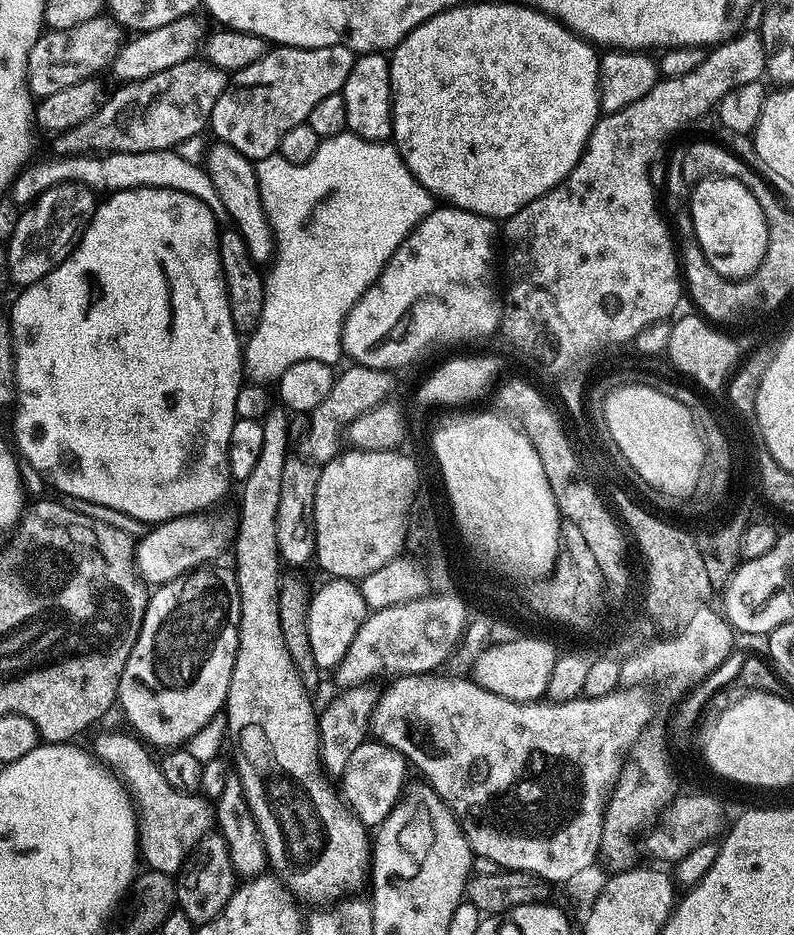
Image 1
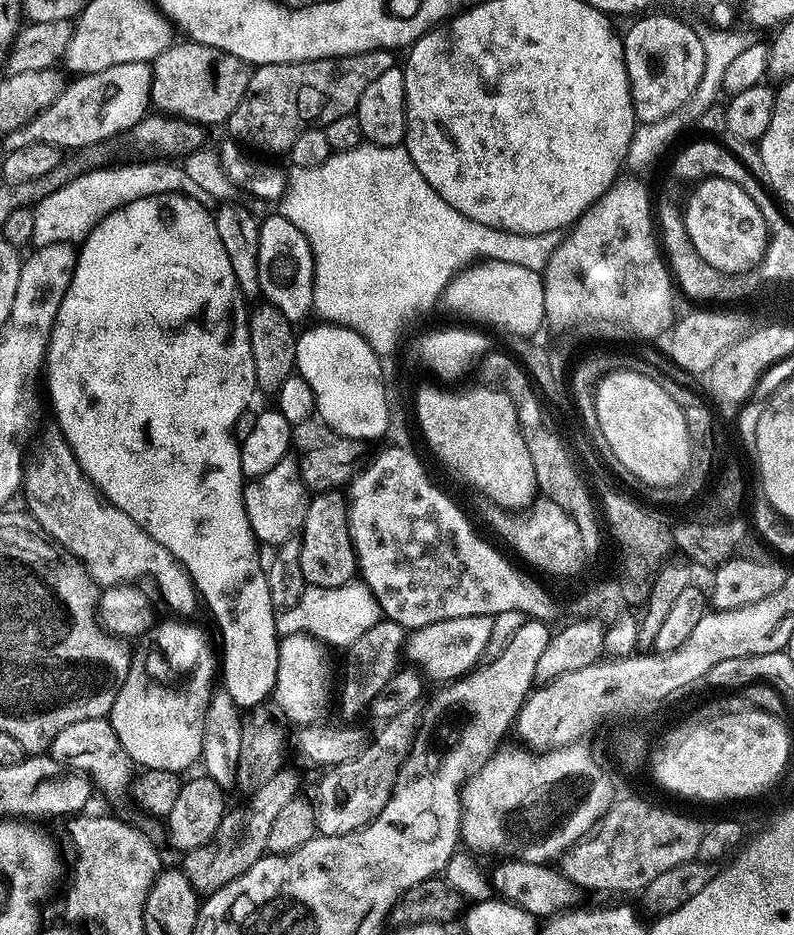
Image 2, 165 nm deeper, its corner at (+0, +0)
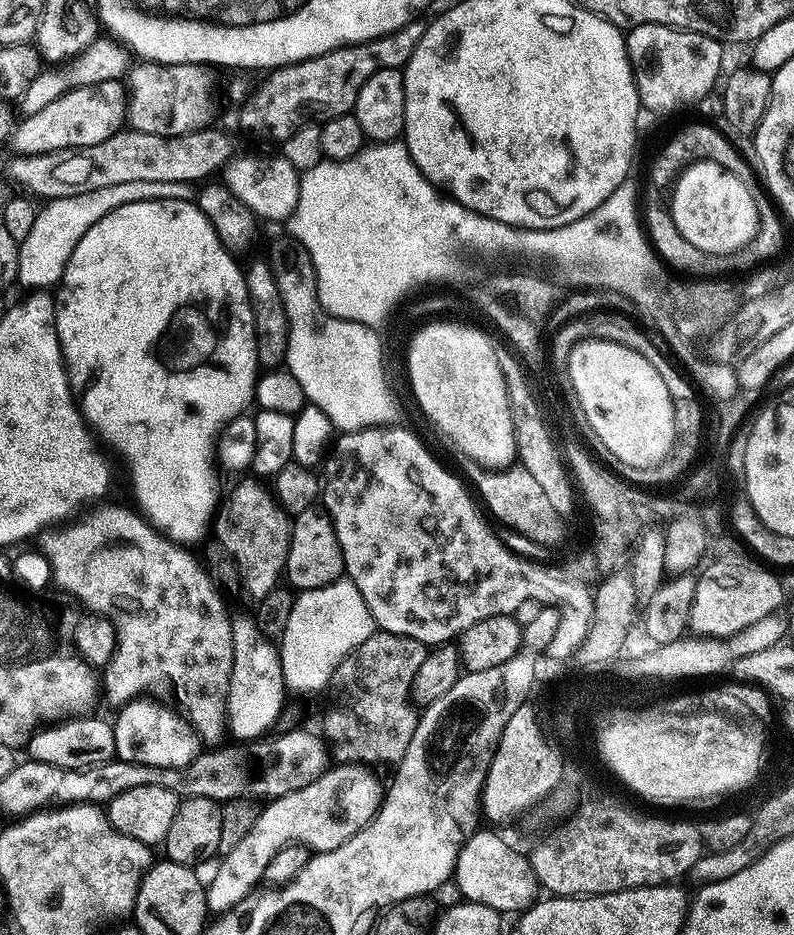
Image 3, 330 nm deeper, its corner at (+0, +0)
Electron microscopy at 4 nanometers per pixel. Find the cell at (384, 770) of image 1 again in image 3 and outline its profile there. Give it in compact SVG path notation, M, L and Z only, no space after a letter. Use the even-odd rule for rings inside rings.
M363 765L332 766L316 779L310 780L308 786L265 803L254 826L250 826L250 834L246 834L246 838L242 838L234 850L223 853L221 860L224 861L217 866L212 881L207 881L209 913L228 913L238 902L253 895L252 887L263 881L270 858L274 858L274 854L283 848L299 846L313 853L329 852L354 838L358 830L374 819L384 798L382 784L380 788L375 776L369 772Z

